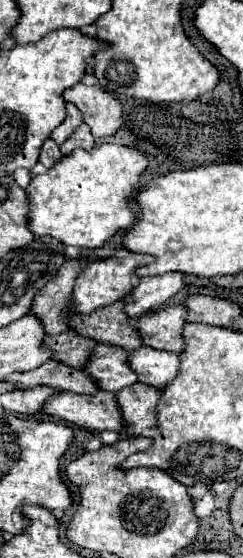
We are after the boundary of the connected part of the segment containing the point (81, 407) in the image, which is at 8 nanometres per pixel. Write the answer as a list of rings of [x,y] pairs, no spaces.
[[[62,392],[50,398],[42,412],[88,430],[120,432],[120,428],[124,428],[124,416],[120,416],[120,406],[116,404],[116,394],[112,392],[98,392],[92,396]]]

